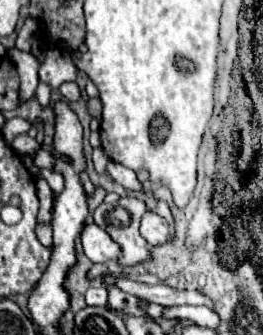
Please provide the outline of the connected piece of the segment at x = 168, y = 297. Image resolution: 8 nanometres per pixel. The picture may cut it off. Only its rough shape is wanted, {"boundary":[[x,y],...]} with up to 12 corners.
{"boundary":[[104,278],[120,290],[162,306],[208,306],[214,302],[198,290],[168,284],[142,284],[124,278]]}

